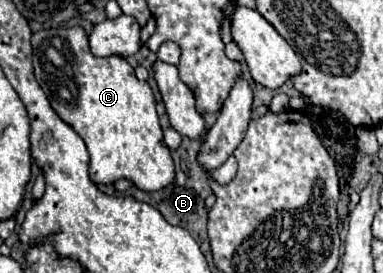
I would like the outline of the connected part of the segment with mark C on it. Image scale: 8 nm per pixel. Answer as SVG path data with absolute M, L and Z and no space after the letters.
M79 25L41 29L33 33L31 45L33 45L33 67L37 83L49 95L49 101L53 109L59 113L59 117L67 125L71 125L85 141L87 151L91 155L89 175L95 183L105 185L127 177L143 191L157 191L169 185L169 181L173 181L175 165L169 147L163 143L163 131L159 127L153 91L145 81L139 81L135 77L135 71L125 57L119 55L95 57L89 47L89 35Z

